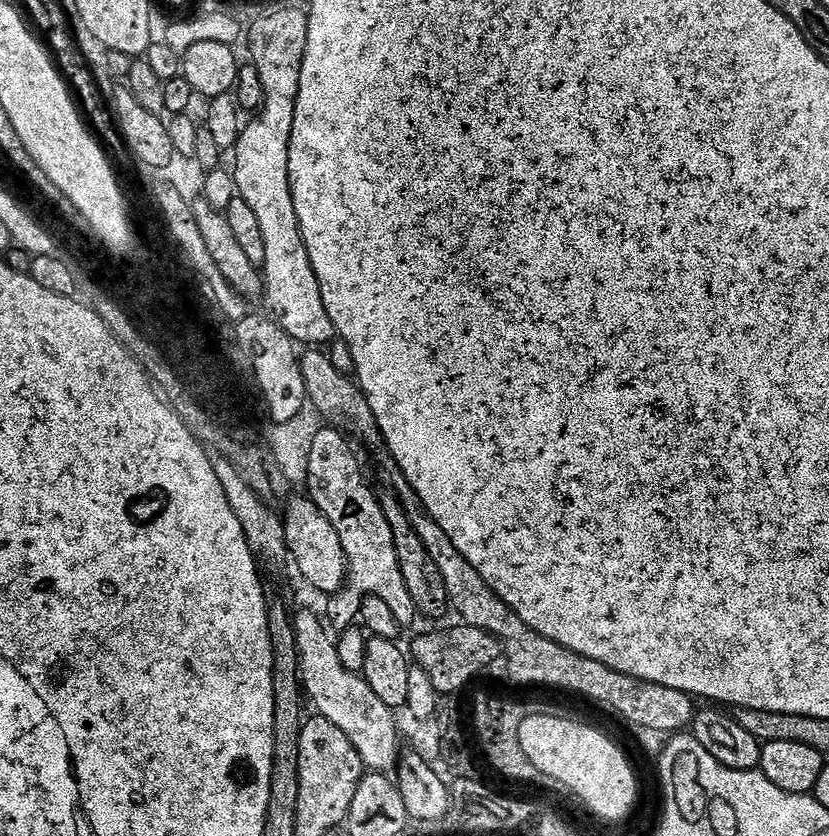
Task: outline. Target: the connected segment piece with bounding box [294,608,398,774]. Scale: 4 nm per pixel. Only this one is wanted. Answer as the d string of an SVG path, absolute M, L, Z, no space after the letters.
M308 608L302 609L300 613L297 611L294 616L296 645L300 655L299 678L303 691L306 693L307 699L309 696L316 703L315 711L319 715L325 716L330 722L334 722L334 726L338 726L338 730L342 730L342 734L346 734L346 738L350 738L354 750L358 750L365 769L369 773L391 773L397 767L398 735L392 719L389 717L389 708L386 706L386 702L382 702L382 698L378 698L378 694L374 694L374 690L366 683L363 675L357 674L349 665L344 664L342 658L339 657L337 641L333 637L332 640L328 637L329 629L326 627L325 621L320 616L319 618Z

